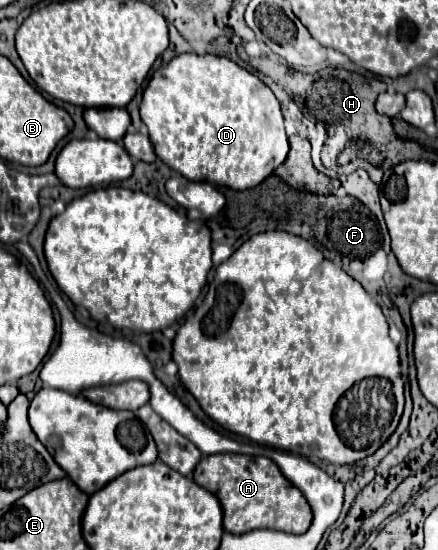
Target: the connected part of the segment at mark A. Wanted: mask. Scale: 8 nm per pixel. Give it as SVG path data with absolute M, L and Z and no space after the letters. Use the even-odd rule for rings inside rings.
M211 454L201 458L193 480L219 498L223 506L223 526L231 534L243 534L255 528L303 534L311 526L313 512L305 496L281 474L279 466L265 456Z

